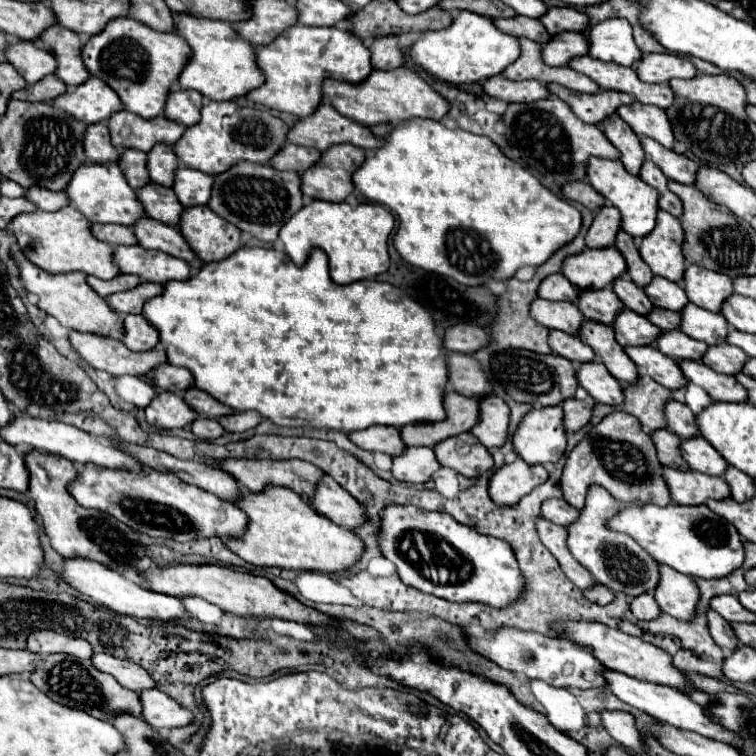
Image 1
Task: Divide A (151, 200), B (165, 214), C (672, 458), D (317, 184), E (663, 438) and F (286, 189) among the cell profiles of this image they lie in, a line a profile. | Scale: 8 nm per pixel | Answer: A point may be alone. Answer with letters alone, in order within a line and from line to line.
A B
C E
D
F

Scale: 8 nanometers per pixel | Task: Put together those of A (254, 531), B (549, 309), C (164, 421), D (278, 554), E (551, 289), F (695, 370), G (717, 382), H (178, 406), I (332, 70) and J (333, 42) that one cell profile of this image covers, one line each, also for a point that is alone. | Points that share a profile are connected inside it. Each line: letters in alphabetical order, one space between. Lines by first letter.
A D
B
C H
E
F G
I J

